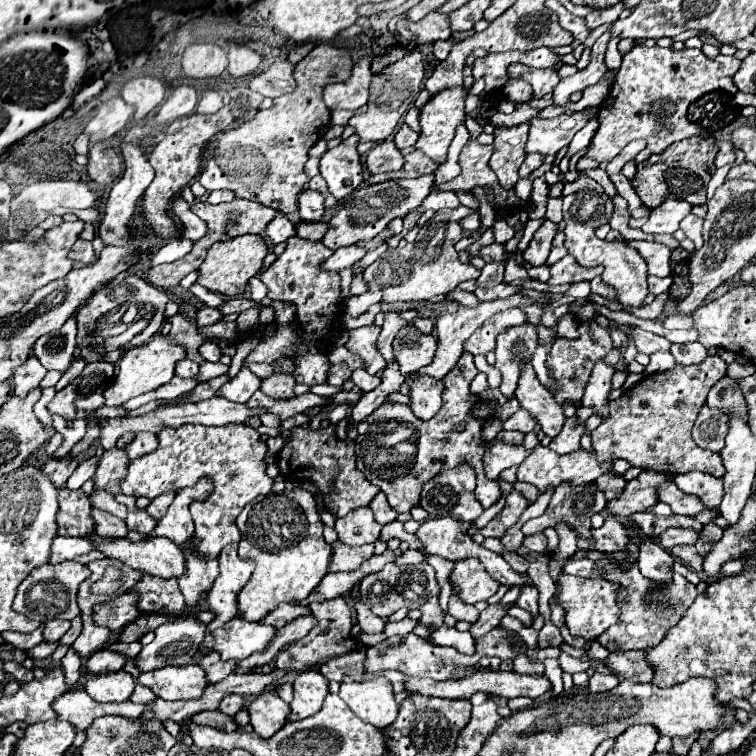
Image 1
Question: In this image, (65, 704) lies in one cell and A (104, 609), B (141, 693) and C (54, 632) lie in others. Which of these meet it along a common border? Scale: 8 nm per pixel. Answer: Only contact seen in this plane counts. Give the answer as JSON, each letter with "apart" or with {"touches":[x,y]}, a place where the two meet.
{"A":"apart","B":{"touches":[137,702]},"C":"apart"}

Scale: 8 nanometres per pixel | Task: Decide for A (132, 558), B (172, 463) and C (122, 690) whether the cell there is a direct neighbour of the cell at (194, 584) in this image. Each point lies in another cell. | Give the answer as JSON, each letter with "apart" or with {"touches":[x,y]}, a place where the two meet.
{"A":{"touches":[185,561]},"B":{"touches":[200,555]},"C":"apart"}

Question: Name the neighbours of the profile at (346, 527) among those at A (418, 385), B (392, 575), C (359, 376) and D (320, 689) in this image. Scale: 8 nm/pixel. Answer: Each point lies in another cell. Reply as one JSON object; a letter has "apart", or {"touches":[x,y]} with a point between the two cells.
{"A":"apart","B":"apart","C":"apart","D":"apart"}

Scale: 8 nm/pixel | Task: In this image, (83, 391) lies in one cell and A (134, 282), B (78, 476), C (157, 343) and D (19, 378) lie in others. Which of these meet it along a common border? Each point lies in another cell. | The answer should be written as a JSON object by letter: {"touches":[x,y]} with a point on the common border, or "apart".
{"A":{"touches":[101,360]},"B":"apart","C":{"touches":[105,388]},"D":"apart"}

